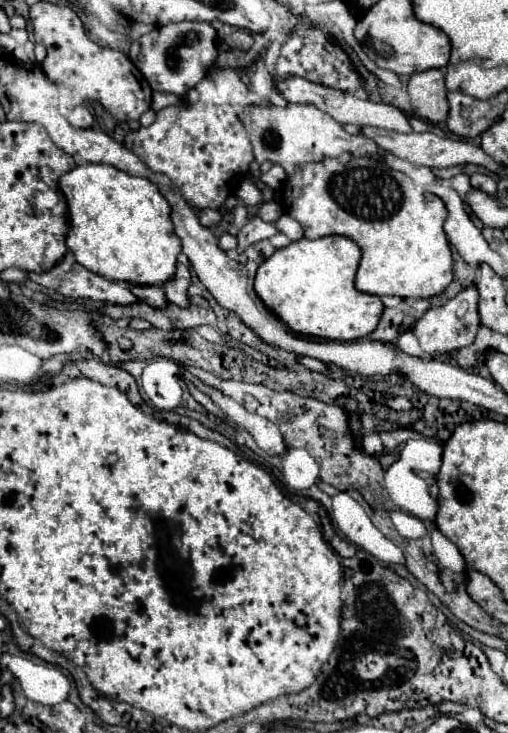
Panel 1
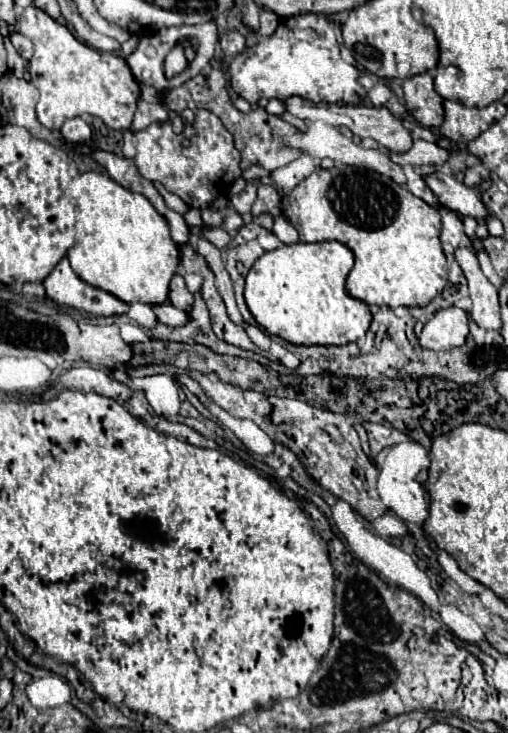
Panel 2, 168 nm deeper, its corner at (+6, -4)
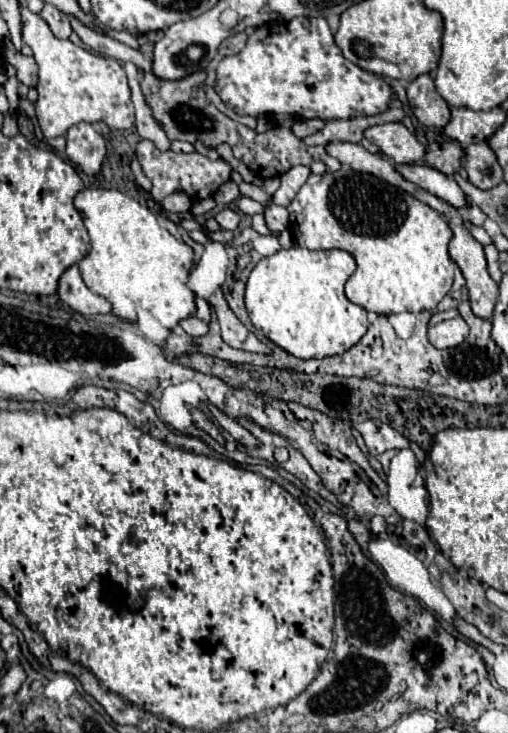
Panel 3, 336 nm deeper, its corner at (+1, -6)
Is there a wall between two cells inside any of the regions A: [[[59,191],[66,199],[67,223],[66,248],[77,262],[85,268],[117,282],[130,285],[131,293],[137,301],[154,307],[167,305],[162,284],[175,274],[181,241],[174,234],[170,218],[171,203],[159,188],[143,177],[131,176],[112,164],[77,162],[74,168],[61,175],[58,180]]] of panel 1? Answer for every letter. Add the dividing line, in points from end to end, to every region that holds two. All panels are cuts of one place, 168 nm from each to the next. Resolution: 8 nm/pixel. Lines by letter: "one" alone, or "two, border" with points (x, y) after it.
A: two, border (130, 285), (132, 283), (143, 283), (161, 286)

